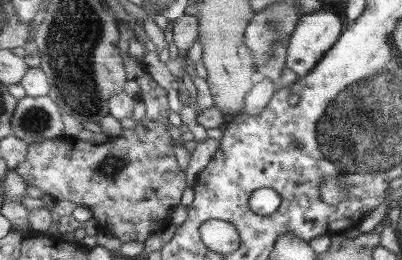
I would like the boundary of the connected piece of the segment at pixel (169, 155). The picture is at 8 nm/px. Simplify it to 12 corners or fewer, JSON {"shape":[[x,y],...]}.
{"shape":[[118,48],[144,117],[102,144],[29,145],[16,170],[125,242],[158,232],[185,176],[168,102]]}

